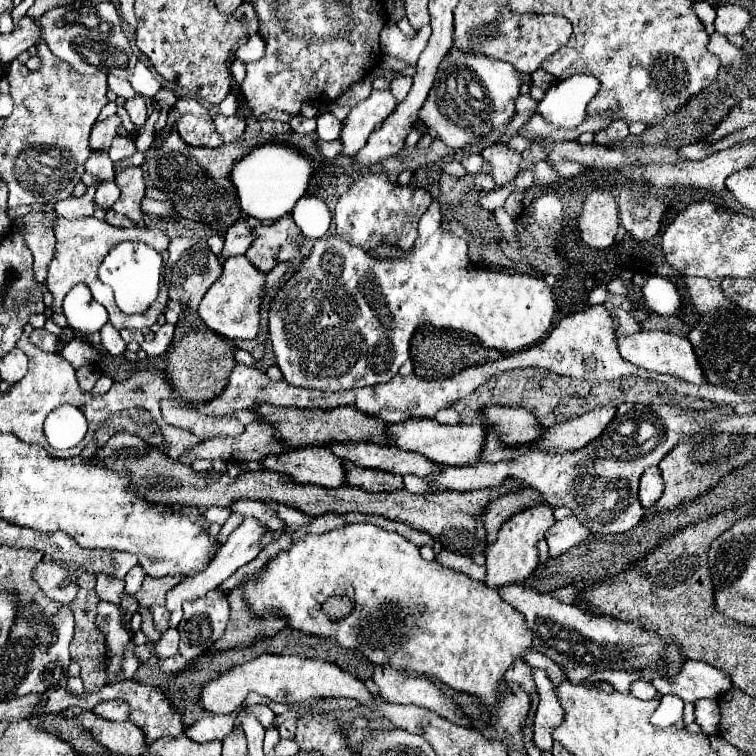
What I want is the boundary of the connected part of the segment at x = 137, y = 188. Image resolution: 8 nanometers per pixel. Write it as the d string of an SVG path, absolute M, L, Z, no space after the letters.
M129 166L125 170L117 170L115 184L121 190L121 198L113 204L113 210L119 214L125 214L129 220L141 224L143 212L141 212L139 204L145 196L145 182L143 182L141 168Z

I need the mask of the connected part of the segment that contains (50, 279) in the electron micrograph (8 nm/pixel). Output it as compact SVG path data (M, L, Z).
M61 218L57 220L55 224L55 234L57 234L57 248L55 248L55 256L49 264L49 276L47 276L47 290L55 296L55 304L53 304L53 312L61 314L61 302L65 298L65 294L79 282L87 284L91 288L91 294L93 298L103 304L109 312L109 322L117 328L117 330L123 330L123 328L149 328L157 322L157 316L163 312L163 308L167 306L167 288L161 286L159 288L159 296L157 300L143 312L143 314L123 314L115 300L113 300L113 292L109 286L105 286L99 276L97 276L97 268L101 266L103 258L107 256L107 252L111 248L115 248L119 242L125 242L125 240L133 240L133 242L145 242L147 246L155 248L161 256L165 256L165 250L167 250L167 244L169 244L169 238L161 232L161 230L145 230L145 228L115 228L111 224L107 224L105 220L97 220L97 218L79 218L79 220L67 220L67 218Z

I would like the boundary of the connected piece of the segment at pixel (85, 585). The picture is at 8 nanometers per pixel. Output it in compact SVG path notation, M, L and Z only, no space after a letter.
M79 572L79 592L77 598L69 604L69 610L75 616L75 636L71 642L71 658L79 664L81 668L81 680L85 684L85 692L97 692L101 686L105 686L105 636L99 632L97 624L95 624L95 614L97 614L97 592L95 592L95 574L89 572Z

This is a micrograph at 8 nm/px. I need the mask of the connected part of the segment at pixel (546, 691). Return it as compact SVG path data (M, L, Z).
M531 668L531 676L539 688L539 708L535 714L535 744L541 750L551 750L553 746L553 730L563 722L565 710L563 706L559 706L559 698L555 694L555 688L551 684L551 680L547 678L547 674L539 668Z

